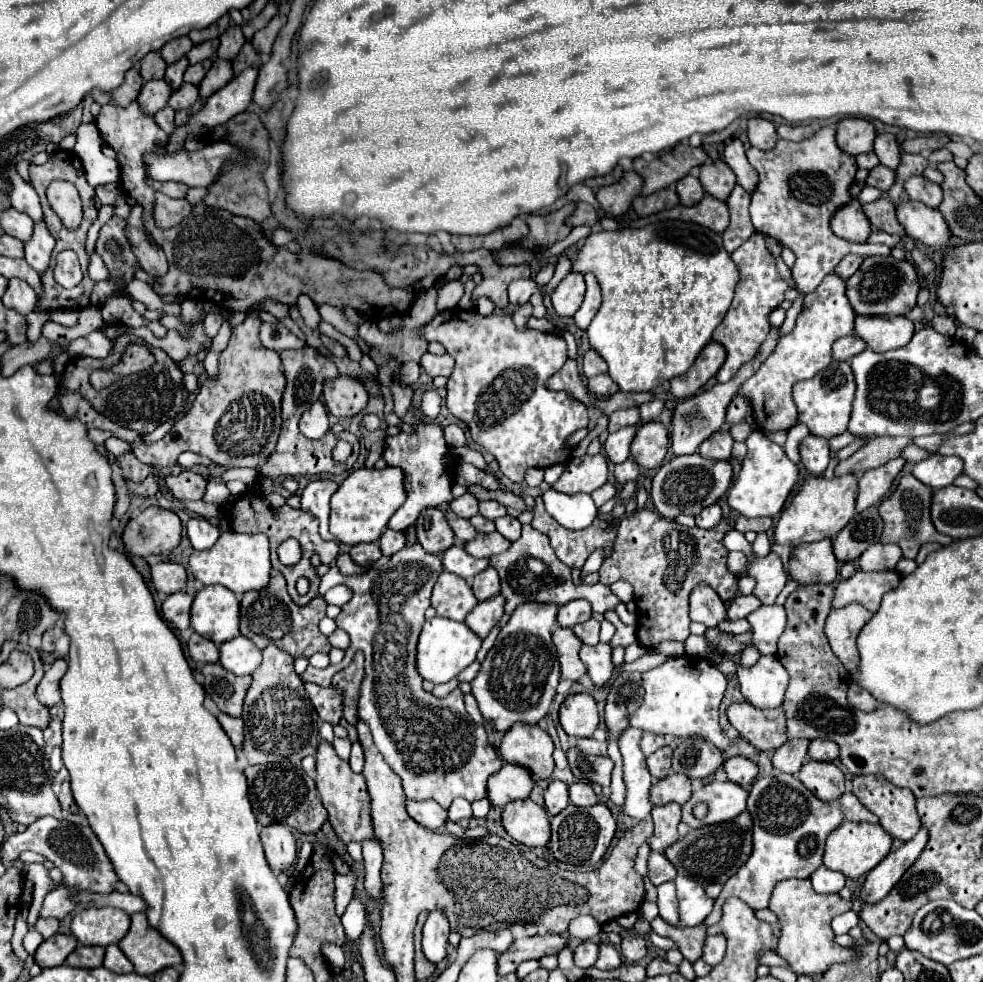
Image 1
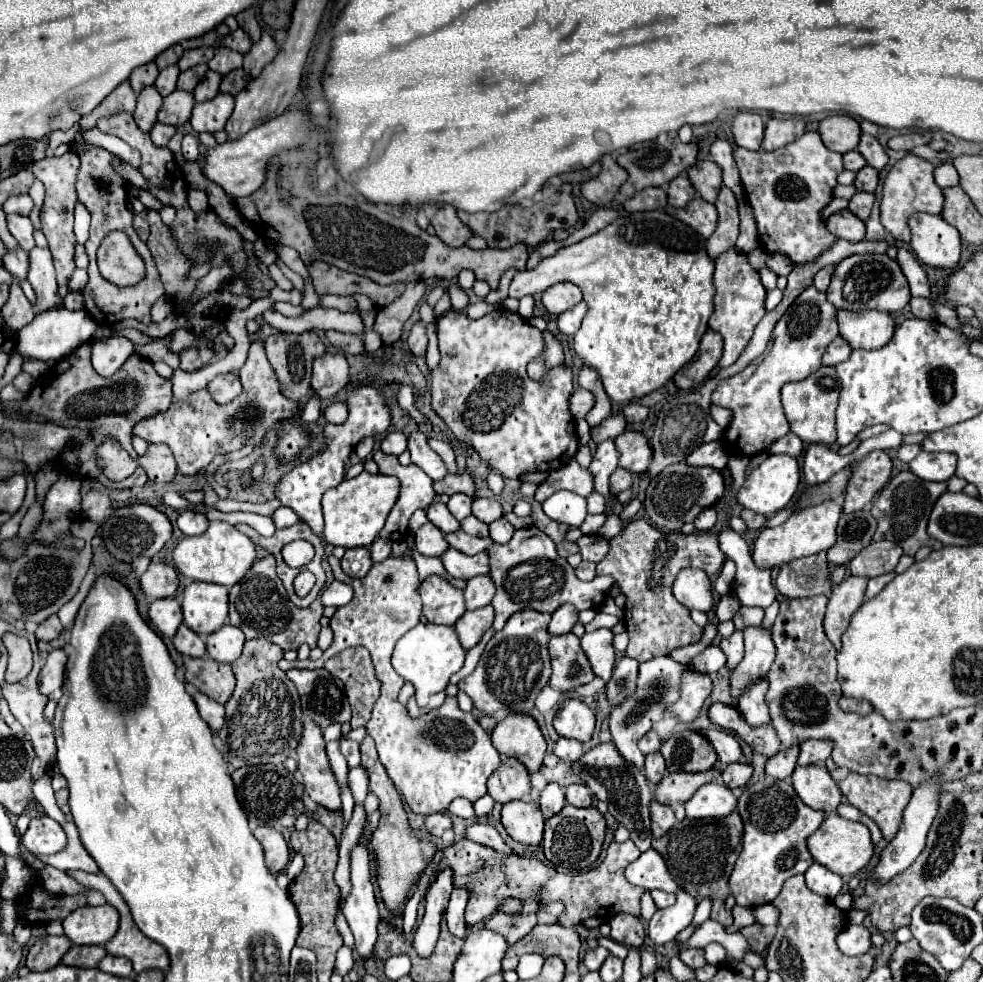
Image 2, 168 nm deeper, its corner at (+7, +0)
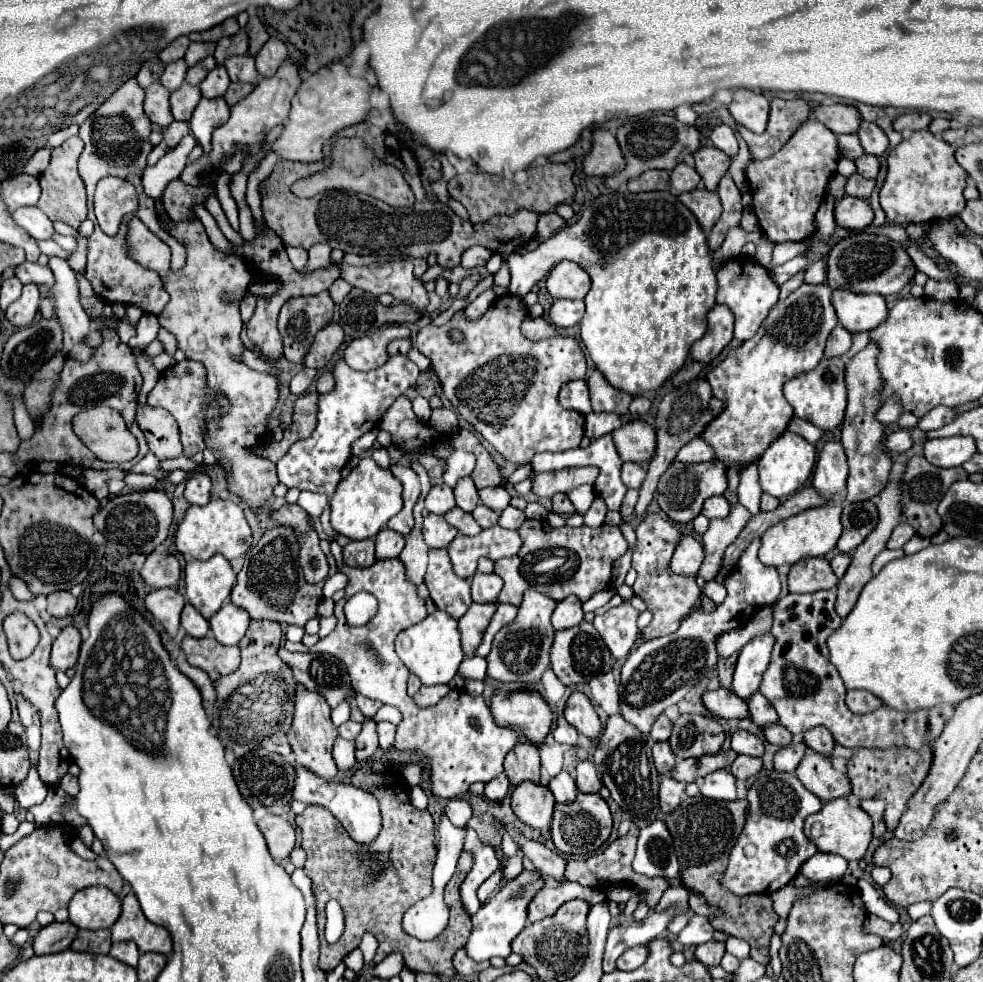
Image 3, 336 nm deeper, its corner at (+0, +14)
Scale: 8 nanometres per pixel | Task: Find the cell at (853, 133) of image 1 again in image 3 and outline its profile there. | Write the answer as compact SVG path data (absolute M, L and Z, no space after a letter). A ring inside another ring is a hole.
M819 105L815 109L817 119L827 125L833 133L857 133L861 125L861 115L851 105Z

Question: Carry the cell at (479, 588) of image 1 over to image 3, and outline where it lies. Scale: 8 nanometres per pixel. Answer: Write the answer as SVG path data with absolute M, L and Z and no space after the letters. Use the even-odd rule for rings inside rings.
M477 573L471 579L471 595L477 603L495 603L501 589L503 579L495 573Z

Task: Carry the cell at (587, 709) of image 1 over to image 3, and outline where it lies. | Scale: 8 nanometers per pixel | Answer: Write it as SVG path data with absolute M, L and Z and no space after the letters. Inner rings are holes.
M581 691L571 693L565 705L565 719L583 735L587 737L597 737L601 733L601 721L599 715L589 701L589 697Z

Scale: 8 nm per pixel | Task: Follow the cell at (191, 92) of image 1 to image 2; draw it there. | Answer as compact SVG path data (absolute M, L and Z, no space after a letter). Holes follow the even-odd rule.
M176 89L170 97L164 99L162 109L158 113L158 121L164 125L180 127L190 119L192 107L194 107L194 95Z

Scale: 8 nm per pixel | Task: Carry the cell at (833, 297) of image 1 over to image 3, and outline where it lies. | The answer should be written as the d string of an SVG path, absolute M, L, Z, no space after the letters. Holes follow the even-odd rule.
M803 283L785 301L779 301L771 309L769 317L763 323L765 337L757 345L745 343L745 345L739 345L739 347L731 349L729 355L723 359L723 363L715 365L705 375L705 379L713 387L713 397L723 399L727 407L721 415L717 415L707 425L707 429L701 433L701 437L715 449L715 457L719 461L723 461L725 465L733 463L741 469L745 463L751 463L751 461L759 459L763 455L763 451L787 429L787 425L793 417L793 409L787 403L787 399L783 395L783 389L779 389L779 387L783 385L783 381L787 377L799 375L803 371L811 371L823 359L825 341L827 341L829 333L835 329L835 325L839 323L839 319L835 317L835 309L831 305L831 293L833 293L833 289L829 285Z

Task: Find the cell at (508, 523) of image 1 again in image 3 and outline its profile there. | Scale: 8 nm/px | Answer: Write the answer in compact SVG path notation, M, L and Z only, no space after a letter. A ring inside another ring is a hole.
M509 505L509 507L505 507L505 509L501 511L501 515L499 515L499 525L505 527L505 529L519 529L525 519L527 519L527 517L525 517L523 511L519 511L519 509L515 509L515 507Z

